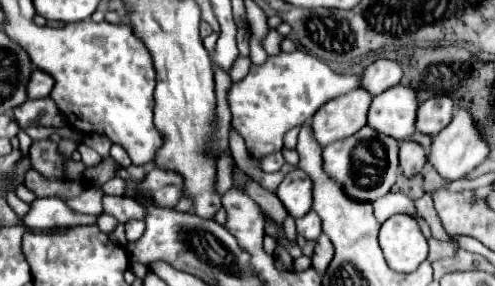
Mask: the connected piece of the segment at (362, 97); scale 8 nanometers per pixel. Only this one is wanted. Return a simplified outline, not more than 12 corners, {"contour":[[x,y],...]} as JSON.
{"contour":[[363,88],[323,104],[311,118],[325,148],[367,124]]}

